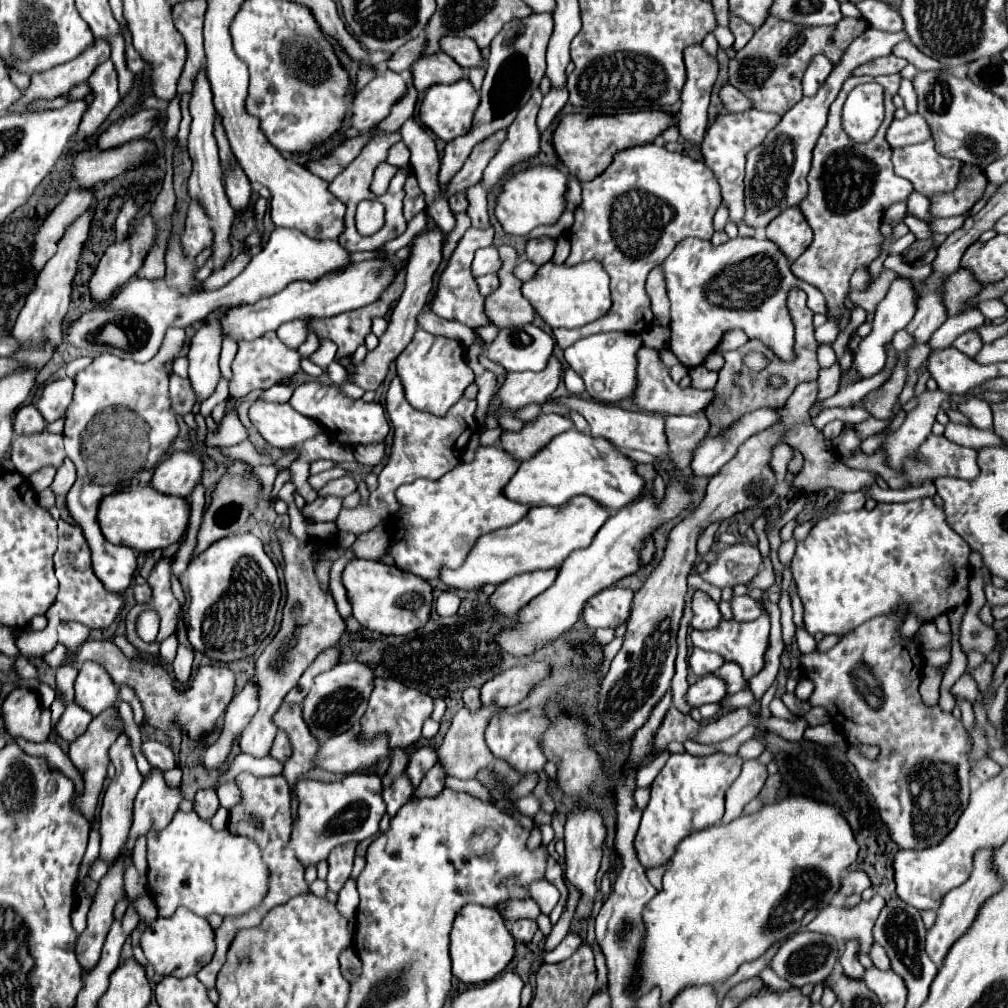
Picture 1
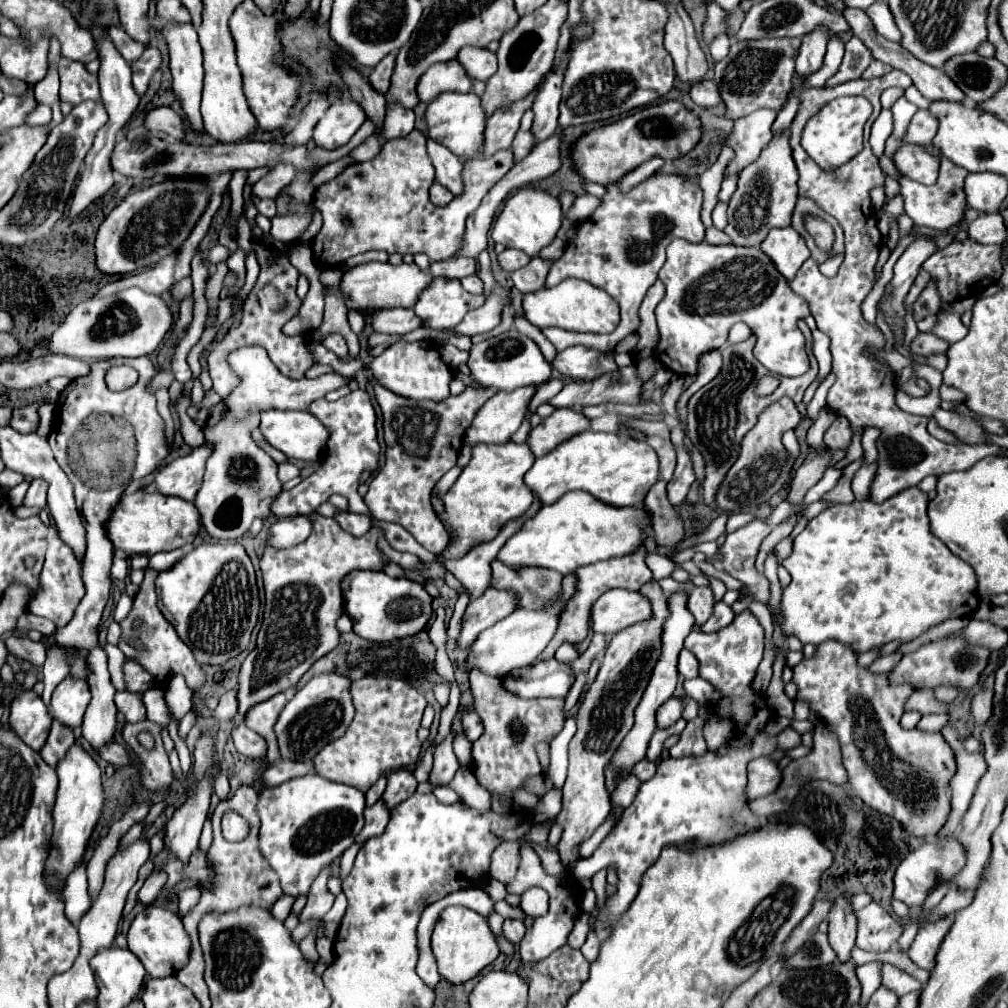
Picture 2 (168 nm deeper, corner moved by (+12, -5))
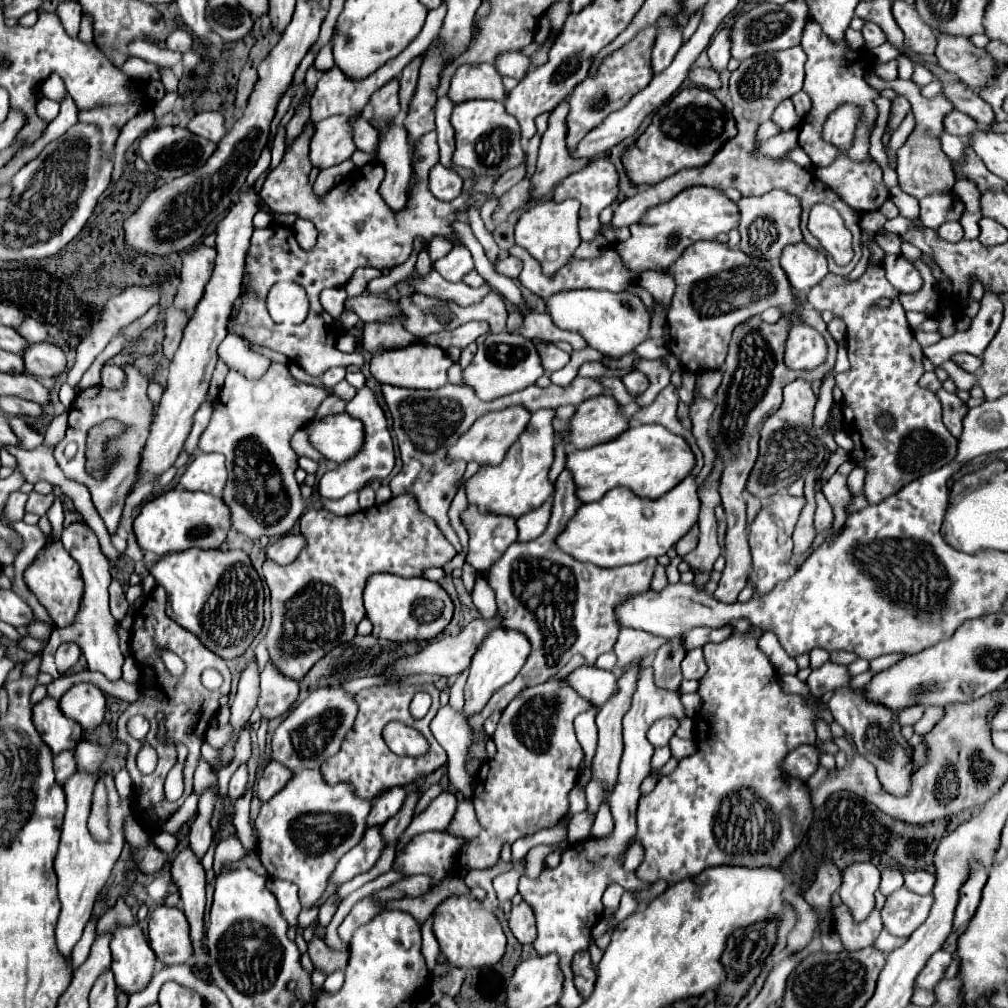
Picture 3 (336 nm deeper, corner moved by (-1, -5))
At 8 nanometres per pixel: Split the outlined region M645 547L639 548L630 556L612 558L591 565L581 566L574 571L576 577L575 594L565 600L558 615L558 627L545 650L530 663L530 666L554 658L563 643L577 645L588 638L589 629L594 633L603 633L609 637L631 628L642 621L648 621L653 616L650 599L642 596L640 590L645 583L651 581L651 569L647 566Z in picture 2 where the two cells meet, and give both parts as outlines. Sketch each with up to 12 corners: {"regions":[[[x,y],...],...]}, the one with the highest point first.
{"regions":[[[642,547],[630,556],[577,568],[575,594],[530,663],[554,658],[563,643],[588,638],[592,607],[616,588],[640,592],[652,579]],[[606,591],[592,607],[594,633],[609,637],[653,616],[641,592]]]}

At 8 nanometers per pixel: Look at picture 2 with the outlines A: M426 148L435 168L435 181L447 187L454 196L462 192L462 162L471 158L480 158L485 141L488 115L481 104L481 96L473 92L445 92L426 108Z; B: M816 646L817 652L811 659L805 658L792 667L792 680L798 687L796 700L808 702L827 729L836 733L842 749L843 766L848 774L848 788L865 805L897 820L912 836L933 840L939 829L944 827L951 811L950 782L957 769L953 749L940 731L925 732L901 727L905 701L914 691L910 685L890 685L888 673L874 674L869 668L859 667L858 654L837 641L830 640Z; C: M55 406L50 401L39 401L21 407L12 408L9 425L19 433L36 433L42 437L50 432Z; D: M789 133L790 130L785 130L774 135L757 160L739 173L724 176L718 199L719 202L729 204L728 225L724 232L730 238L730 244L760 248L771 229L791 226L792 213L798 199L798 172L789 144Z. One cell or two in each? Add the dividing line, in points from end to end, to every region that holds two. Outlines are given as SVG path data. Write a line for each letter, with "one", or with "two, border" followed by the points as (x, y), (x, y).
A: two, border (428, 138), (432, 137), (463, 159)
B: one
C: two, border (43, 401), (37, 410), (38, 431)
D: two, border (739, 173), (736, 189), (728, 202)

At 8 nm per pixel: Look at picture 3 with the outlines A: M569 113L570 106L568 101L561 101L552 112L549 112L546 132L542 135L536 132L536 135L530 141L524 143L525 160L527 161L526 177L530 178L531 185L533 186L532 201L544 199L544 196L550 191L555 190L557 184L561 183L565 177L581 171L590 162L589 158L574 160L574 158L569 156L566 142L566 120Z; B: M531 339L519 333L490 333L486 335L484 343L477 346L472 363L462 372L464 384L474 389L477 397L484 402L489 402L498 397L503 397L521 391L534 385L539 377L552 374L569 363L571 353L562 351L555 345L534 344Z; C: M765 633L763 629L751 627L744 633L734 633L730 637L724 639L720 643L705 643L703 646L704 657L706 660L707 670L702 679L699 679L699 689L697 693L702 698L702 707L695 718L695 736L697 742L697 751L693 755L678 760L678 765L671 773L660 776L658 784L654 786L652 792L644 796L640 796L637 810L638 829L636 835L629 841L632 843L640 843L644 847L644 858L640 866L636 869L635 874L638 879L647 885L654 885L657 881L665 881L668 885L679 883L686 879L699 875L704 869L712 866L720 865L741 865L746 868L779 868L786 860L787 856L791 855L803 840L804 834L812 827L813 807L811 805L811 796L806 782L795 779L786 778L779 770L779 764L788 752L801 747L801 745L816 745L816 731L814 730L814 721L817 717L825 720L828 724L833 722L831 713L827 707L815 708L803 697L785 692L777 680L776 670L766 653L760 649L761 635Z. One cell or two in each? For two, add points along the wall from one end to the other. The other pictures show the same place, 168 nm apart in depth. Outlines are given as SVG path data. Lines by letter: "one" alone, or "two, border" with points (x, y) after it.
A: two, border (541, 135), (535, 161), (535, 171), (531, 178)
B: two, border (537, 345), (536, 347), (545, 373)
C: one

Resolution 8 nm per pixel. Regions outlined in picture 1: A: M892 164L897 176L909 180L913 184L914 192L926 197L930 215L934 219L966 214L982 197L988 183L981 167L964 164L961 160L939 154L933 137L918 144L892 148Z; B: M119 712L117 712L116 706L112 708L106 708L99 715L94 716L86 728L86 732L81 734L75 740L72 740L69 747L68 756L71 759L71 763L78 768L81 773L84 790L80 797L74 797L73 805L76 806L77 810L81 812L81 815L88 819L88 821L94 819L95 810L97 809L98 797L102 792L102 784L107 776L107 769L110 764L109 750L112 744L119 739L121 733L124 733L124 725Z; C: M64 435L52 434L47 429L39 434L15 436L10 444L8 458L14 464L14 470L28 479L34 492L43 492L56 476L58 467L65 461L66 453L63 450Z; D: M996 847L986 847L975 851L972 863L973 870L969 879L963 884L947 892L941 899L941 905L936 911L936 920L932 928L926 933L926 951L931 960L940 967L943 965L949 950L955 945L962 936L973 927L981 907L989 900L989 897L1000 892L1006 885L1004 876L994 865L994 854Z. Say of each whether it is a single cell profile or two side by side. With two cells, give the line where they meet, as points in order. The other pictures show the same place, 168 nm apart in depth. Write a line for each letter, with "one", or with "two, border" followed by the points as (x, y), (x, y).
A: two, border (965, 164), (961, 170), (959, 183), (951, 191), (946, 194), (935, 195), (927, 200)
B: one
C: two, border (57, 468), (50, 464), (44, 465), (28, 479)
D: one

